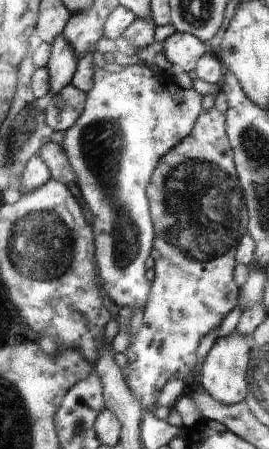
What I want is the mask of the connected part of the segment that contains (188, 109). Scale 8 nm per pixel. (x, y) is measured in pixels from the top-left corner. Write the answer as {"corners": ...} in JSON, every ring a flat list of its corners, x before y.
{"corners":[[144,63,126,65,121,72,111,73,97,68,97,83,89,92,84,114,65,134,64,147,72,166,78,174,79,188,90,212,97,240,97,263,99,273,104,274,104,286,108,286,108,296,118,307,128,306,131,310,144,310,148,304,150,284,146,280,146,258,152,252,152,230,150,206,146,198,146,186,158,161,172,150,194,128,198,116,203,113,203,96,194,88,180,88,178,84,168,84,162,74,154,74]]}

